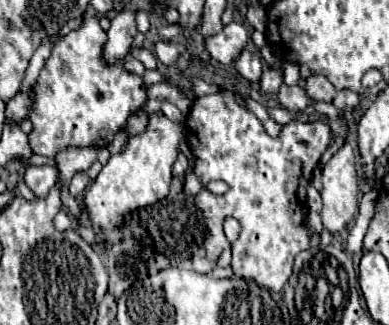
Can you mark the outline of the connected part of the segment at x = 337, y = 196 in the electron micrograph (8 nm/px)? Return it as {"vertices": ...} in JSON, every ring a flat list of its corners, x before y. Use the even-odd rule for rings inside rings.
{"vertices":[[345,144,337,154,333,154,333,158,325,164,323,168,323,190,321,190,321,200,323,200,323,208,321,208,321,220,323,226,329,234,337,234,343,228,347,228,357,210,359,210,359,176,357,176,357,164,355,164,355,154,351,150,349,144]]}

